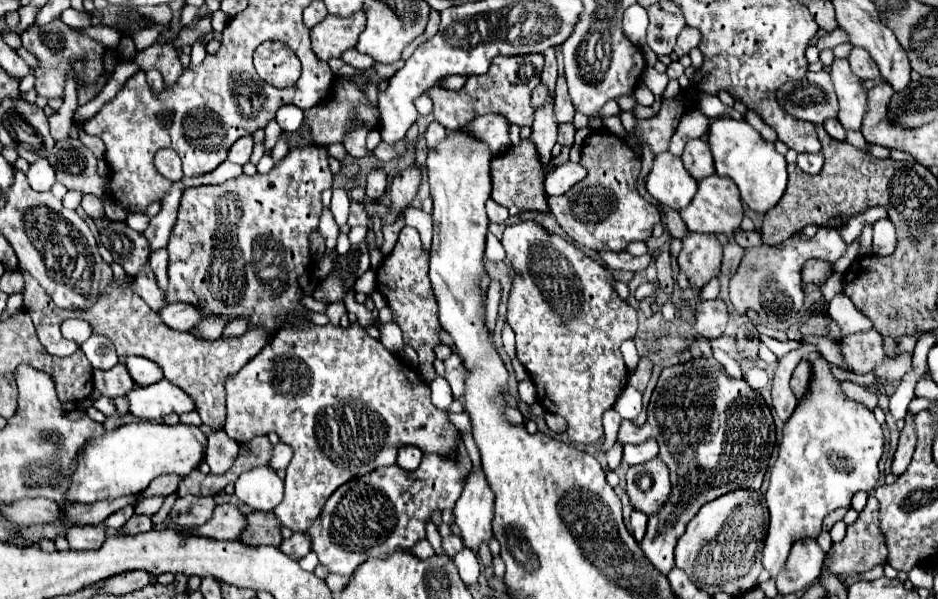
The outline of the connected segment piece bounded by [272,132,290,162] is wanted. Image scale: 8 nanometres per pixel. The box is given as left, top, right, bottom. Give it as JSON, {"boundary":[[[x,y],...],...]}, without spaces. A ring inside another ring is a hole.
{"boundary":[[[282,132],[282,136],[280,136],[280,140],[276,142],[276,146],[272,148],[272,158],[274,158],[274,162],[278,162],[278,160],[282,160],[282,156],[286,156],[288,154],[288,134],[286,132]]]}

